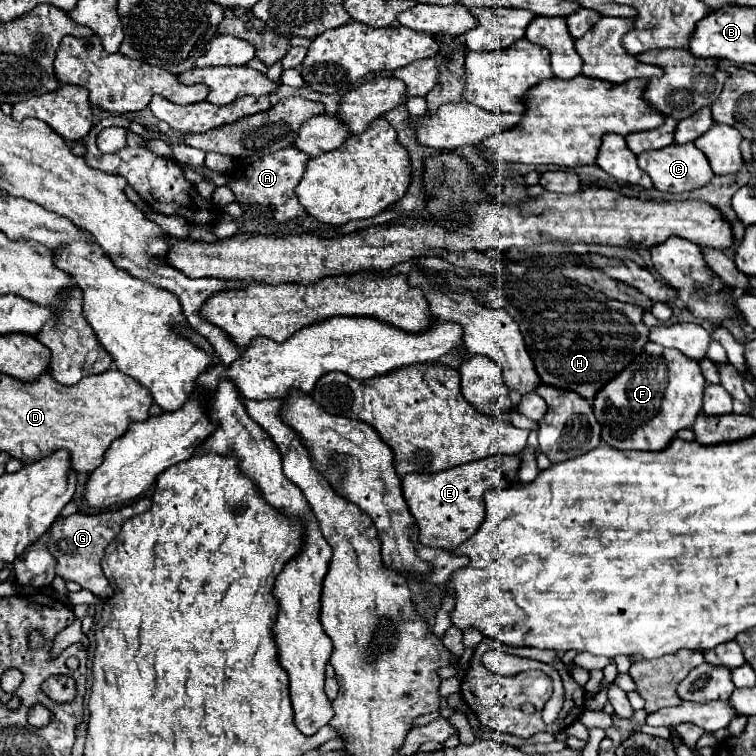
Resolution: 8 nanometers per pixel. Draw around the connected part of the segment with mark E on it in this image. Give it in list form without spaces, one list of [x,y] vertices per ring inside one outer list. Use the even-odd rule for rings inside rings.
[[[491,455],[439,473],[411,473],[401,477],[403,497],[419,527],[419,543],[453,551],[471,537],[485,517],[483,495],[487,489],[503,487],[517,477],[521,459],[517,455]]]

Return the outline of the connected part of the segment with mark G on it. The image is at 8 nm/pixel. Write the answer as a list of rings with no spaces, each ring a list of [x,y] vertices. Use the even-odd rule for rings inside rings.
[[[141,497],[137,501],[133,501],[131,505],[125,505],[121,509],[111,509],[111,511],[103,511],[103,513],[73,513],[69,517],[59,517],[51,529],[49,529],[49,551],[53,553],[53,557],[57,559],[57,575],[65,581],[75,581],[79,583],[83,589],[89,589],[93,595],[105,599],[111,597],[113,589],[107,581],[107,577],[103,575],[101,569],[101,557],[105,553],[105,547],[117,537],[123,521],[127,521],[133,515],[141,515],[145,511],[149,511],[151,507],[151,499],[149,497]]]

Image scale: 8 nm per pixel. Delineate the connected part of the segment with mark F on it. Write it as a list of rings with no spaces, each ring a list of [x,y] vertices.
[[[647,353],[639,355],[631,365],[625,367],[611,383],[607,383],[593,399],[593,411],[599,419],[603,431],[601,441],[615,449],[639,449],[639,451],[661,451],[669,445],[671,439],[675,439],[677,431],[691,429],[703,403],[703,389],[705,379],[701,375],[699,361],[685,357],[683,353],[677,353],[677,357],[667,363],[663,357],[649,357]]]

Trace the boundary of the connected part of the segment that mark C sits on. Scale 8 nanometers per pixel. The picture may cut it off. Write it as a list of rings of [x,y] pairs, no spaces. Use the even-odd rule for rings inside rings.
[[[671,143],[659,151],[639,153],[637,161],[639,161],[639,167],[653,179],[653,187],[659,191],[667,191],[667,193],[699,189],[713,179],[711,165],[707,165],[707,157],[703,157],[703,153],[699,153],[699,149],[695,149],[693,143],[685,143],[685,145]]]

